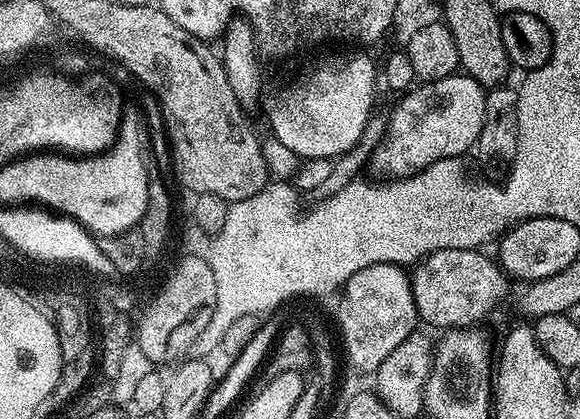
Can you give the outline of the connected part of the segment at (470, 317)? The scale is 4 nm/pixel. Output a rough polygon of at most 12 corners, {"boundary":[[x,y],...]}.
{"boundary":[[442,249],[411,272],[421,324],[468,329],[508,291],[480,249]]}

